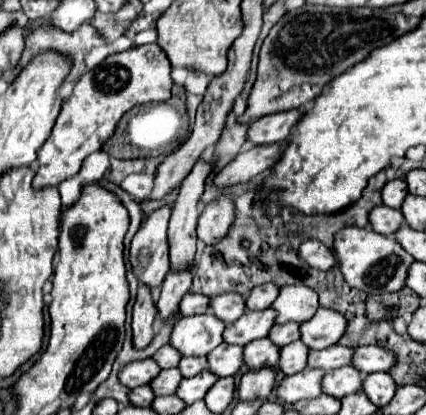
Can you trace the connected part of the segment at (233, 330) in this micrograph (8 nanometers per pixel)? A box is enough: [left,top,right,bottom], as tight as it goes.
[222,308,274,346]

